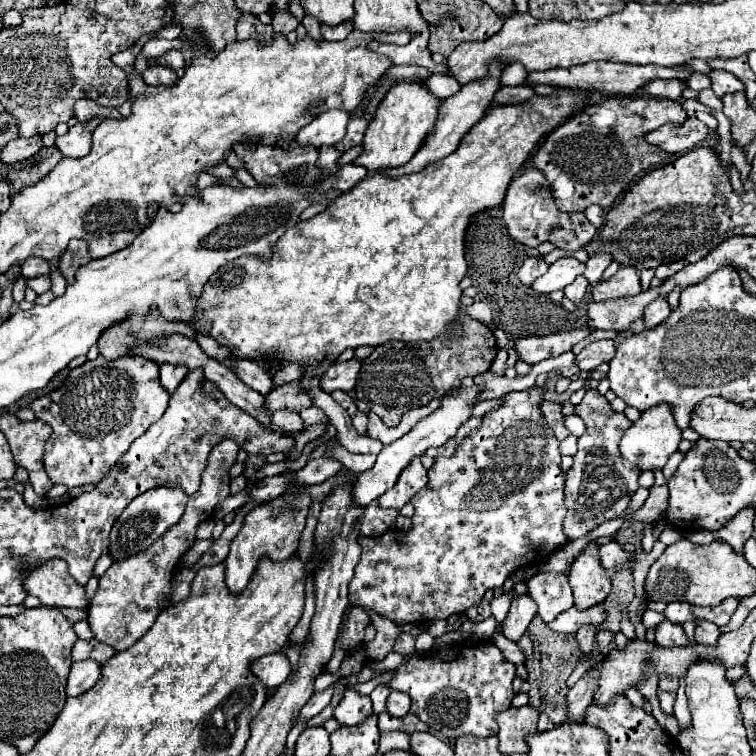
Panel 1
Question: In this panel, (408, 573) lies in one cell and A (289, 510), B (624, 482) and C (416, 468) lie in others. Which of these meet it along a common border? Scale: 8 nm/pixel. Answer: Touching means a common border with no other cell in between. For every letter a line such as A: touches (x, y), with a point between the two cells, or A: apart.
A: apart
B: touches (565, 507)
C: touches (422, 487)

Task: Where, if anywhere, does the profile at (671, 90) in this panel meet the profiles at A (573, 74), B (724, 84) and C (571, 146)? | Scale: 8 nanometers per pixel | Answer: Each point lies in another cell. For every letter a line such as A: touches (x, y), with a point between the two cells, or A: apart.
A: touches (664, 79)
B: apart
C: touches (666, 98)

